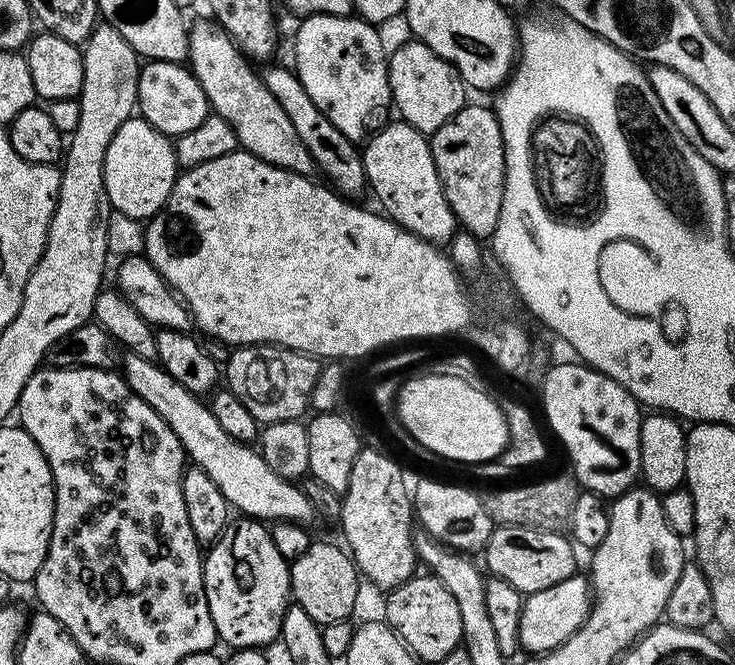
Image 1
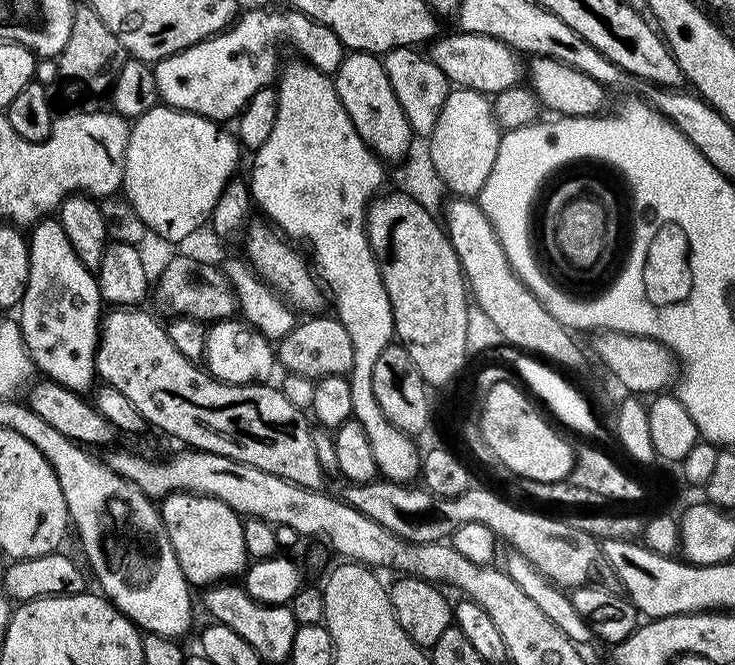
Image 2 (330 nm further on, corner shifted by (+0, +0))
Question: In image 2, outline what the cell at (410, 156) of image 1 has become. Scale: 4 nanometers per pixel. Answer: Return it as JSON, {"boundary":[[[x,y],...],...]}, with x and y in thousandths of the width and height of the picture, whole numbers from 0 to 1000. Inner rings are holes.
{"boundary":[[[475,77],[454,111],[454,125],[460,147],[471,159],[471,171],[476,171],[476,183],[482,183],[482,195],[487,195],[495,218],[524,244],[548,242],[563,200],[552,183],[552,171],[547,171],[547,159],[541,159],[541,147],[536,147],[536,135],[531,135],[521,89],[505,78]]]}

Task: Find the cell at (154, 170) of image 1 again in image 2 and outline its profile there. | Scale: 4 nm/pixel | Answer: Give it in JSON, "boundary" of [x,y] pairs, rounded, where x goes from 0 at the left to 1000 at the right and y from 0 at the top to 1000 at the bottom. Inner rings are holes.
{"boundary":[[[214,159],[199,165],[192,174],[184,176],[178,182],[174,194],[174,218],[171,220],[171,238],[169,239],[169,274],[166,278],[167,293],[188,316],[188,328],[199,338],[203,350],[210,356],[219,355],[223,361],[250,361],[254,355],[261,355],[272,341],[279,341],[280,332],[287,326],[291,310],[302,292],[302,286],[309,280],[310,272],[322,263],[321,245],[327,241],[329,218],[314,197],[299,198],[301,188],[293,180],[283,180],[279,174],[265,174],[263,168],[246,168],[244,162],[230,162],[227,159]]]}

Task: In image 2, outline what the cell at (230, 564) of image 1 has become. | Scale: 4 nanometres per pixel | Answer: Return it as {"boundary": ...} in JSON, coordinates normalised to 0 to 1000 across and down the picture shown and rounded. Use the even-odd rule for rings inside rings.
{"boundary":[[[235,740],[222,747],[215,762],[223,780],[223,802],[257,880],[287,881],[325,868],[336,856],[340,838],[329,809],[332,782],[325,770],[307,761],[307,755],[284,746],[264,746],[259,740]]]}

